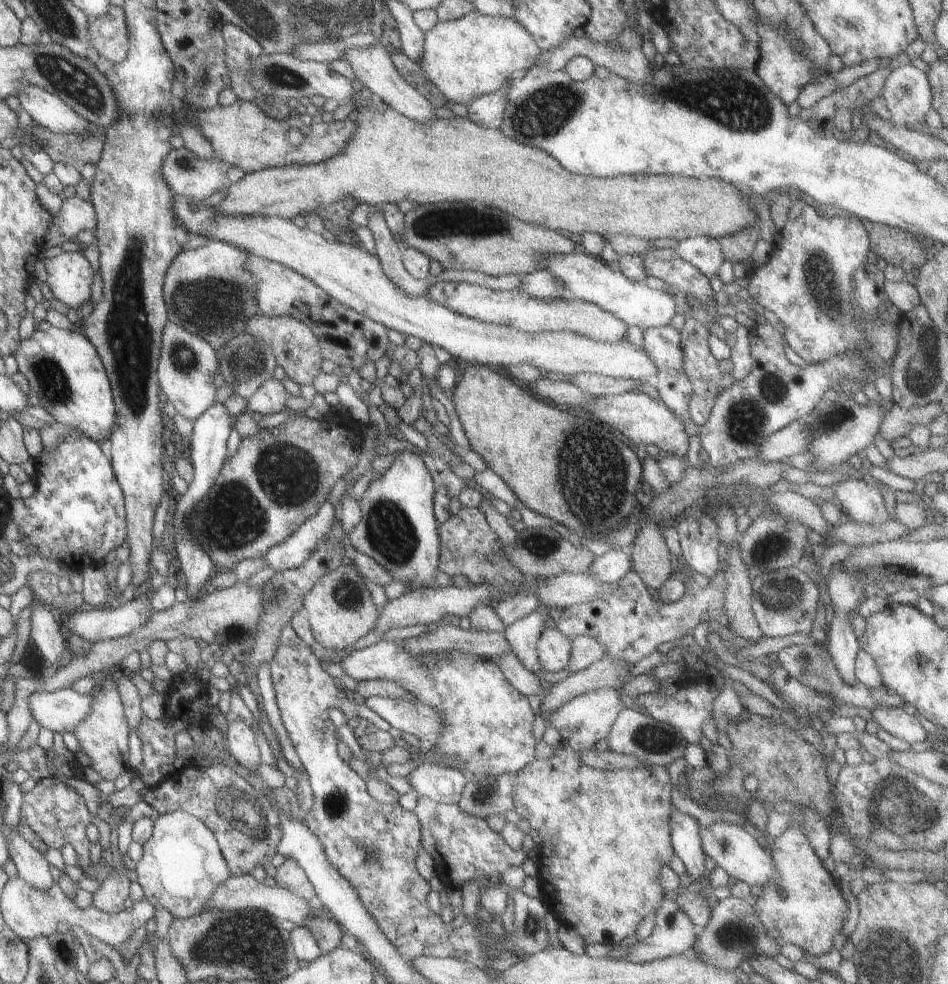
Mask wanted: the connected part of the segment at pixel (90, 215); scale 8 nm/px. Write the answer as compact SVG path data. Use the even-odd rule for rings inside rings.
M77 195L65 197L59 213L53 218L44 236L43 248L59 246L74 239L81 230L94 230L96 216L91 201L80 199Z

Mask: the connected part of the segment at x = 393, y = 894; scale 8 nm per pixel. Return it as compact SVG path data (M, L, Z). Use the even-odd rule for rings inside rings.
M285 624L279 630L277 646L273 652L273 658L268 664L270 670L271 684L275 693L275 702L283 728L285 728L289 740L295 750L295 754L301 761L308 776L311 792L313 795L312 806L299 819L301 824L317 838L323 846L325 858L331 864L331 868L349 884L359 902L369 914L373 922L377 922L379 930L396 951L407 960L415 956L429 957L451 957L470 962L475 966L487 968L489 954L483 948L483 940L479 940L477 932L473 930L470 922L465 922L459 928L451 928L449 923L443 923L439 915L427 908L425 896L430 888L415 869L415 856L420 850L419 820L413 811L407 811L399 806L399 803L386 804L373 799L365 790L365 781L337 756L335 747L336 727L327 715L329 708L338 708L344 714L346 720L357 716L359 704L354 700L348 700L342 692L337 680L327 675L310 648L305 646L297 634L291 630L290 624Z

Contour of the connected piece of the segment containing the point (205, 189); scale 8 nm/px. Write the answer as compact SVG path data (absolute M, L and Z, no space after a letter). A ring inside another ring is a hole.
M183 147L165 154L159 172L174 195L195 199L205 199L228 184L226 174L219 171L217 158L203 160Z

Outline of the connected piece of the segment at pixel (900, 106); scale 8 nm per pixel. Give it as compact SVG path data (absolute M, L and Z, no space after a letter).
M894 63L881 88L883 104L894 125L913 126L924 122L932 94L925 73L913 67Z

